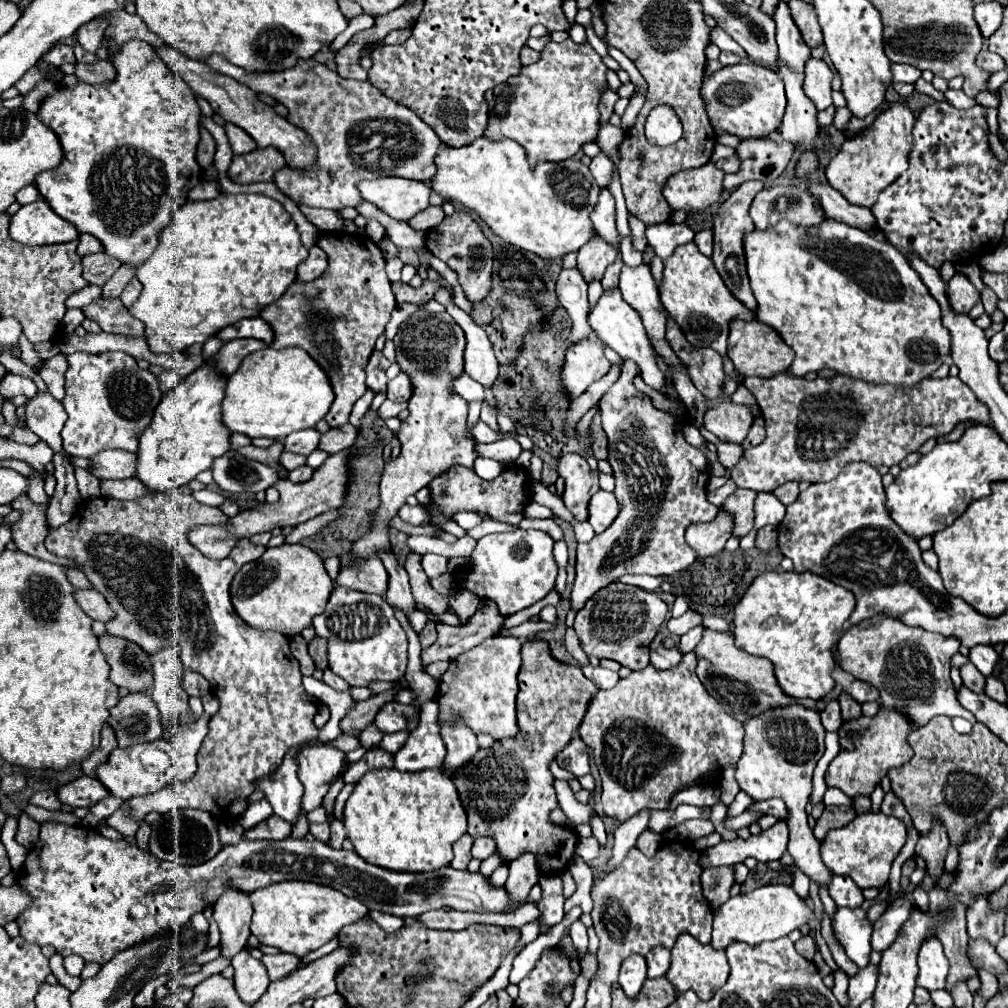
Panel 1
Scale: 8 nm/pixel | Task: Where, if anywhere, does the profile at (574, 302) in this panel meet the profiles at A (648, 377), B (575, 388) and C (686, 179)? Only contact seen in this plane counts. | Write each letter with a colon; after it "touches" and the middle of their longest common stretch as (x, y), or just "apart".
A: touches (589, 321)
B: touches (582, 338)
C: apart

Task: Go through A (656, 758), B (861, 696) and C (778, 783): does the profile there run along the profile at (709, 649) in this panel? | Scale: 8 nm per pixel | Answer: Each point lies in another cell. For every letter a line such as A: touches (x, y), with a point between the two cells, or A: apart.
A: touches (710, 694)
B: apart
C: touches (767, 710)

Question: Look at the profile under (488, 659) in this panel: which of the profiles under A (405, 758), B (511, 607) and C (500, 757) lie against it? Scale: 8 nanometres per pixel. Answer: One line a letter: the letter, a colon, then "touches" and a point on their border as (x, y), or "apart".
A: touches (438, 707)
B: apart
C: touches (516, 698)

